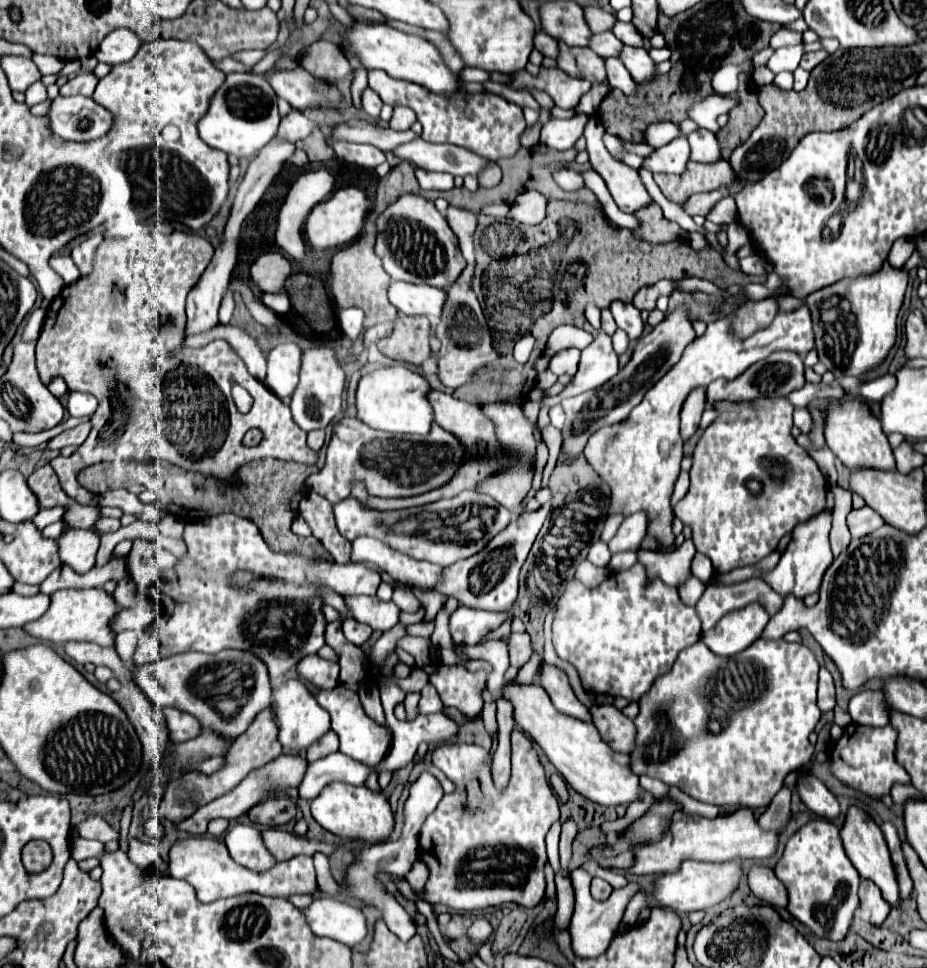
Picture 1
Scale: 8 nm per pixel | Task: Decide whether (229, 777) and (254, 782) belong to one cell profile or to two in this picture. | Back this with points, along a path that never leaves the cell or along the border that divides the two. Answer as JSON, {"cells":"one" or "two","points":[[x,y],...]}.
{"cells":"two","points":[[214,800],[231,792],[252,770],[257,770],[259,767],[272,761]]}

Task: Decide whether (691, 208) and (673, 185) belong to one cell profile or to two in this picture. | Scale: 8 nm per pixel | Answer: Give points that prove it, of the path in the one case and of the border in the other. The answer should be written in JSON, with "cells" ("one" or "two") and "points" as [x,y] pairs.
{"cells":"two","points":[[683,207],[685,207],[687,199],[690,199],[694,194],[713,192],[714,190],[721,189],[721,187],[726,187],[730,191],[731,195]]}

